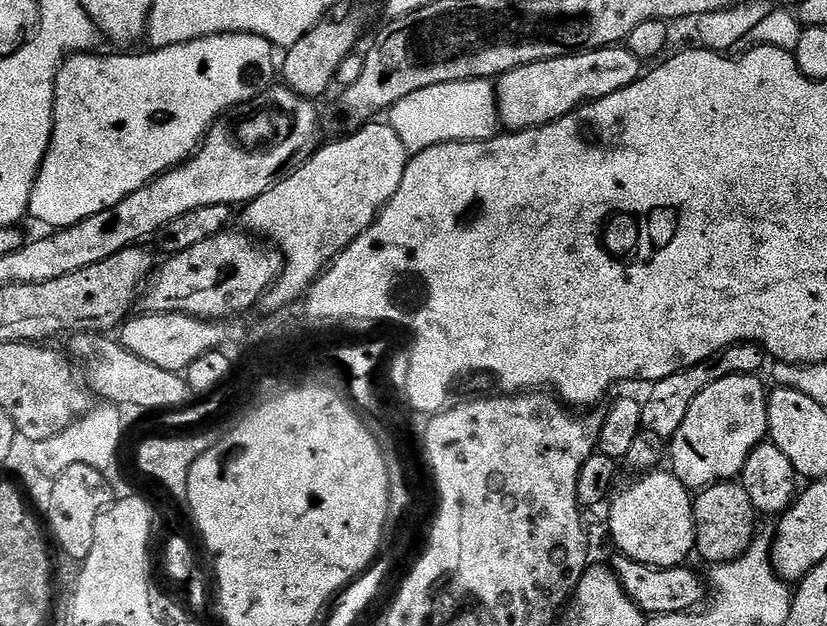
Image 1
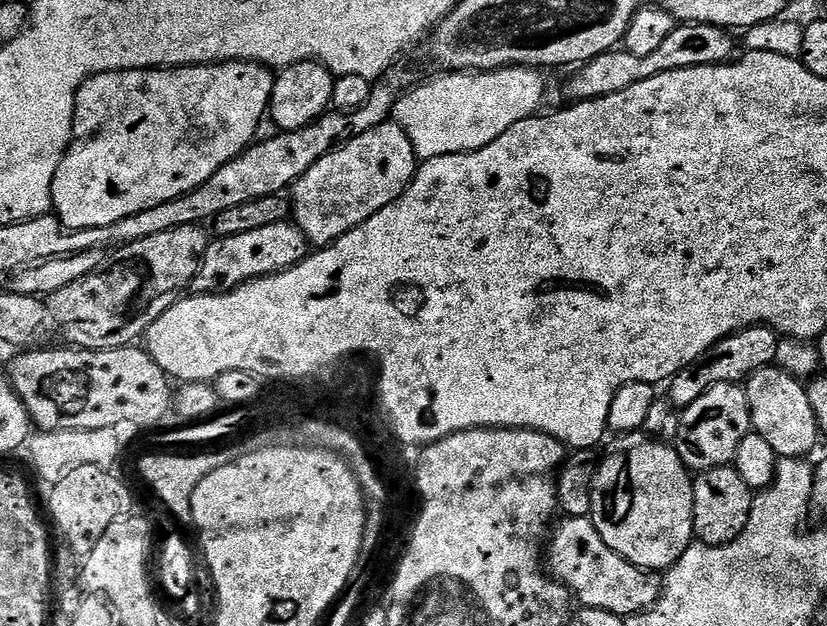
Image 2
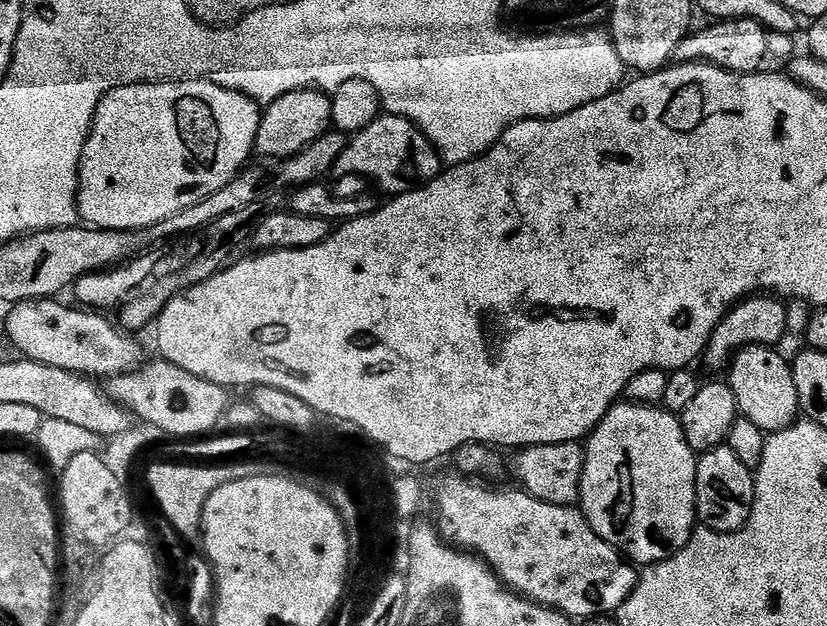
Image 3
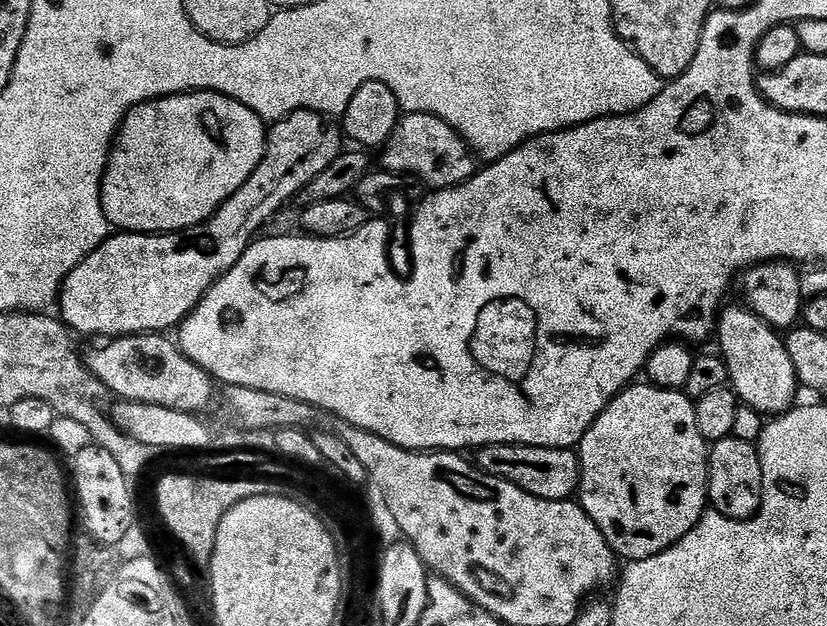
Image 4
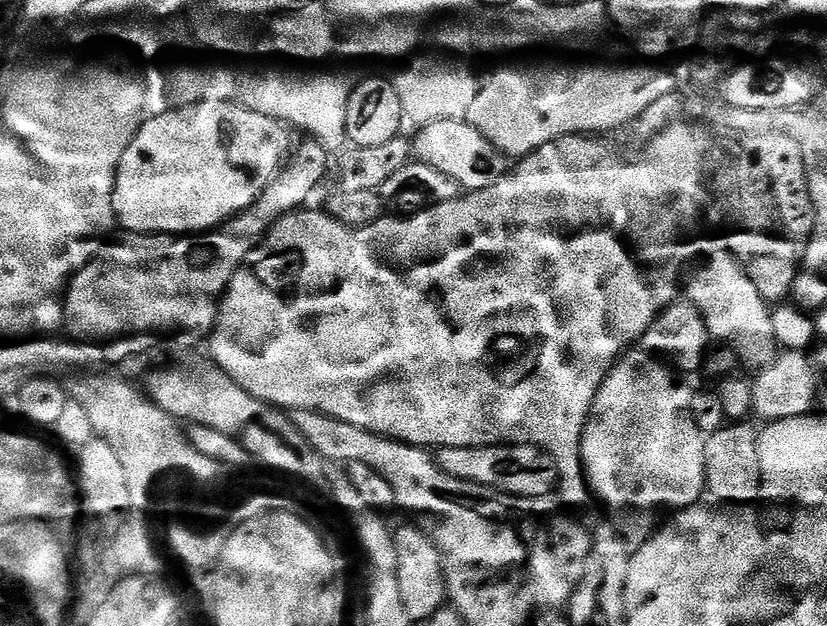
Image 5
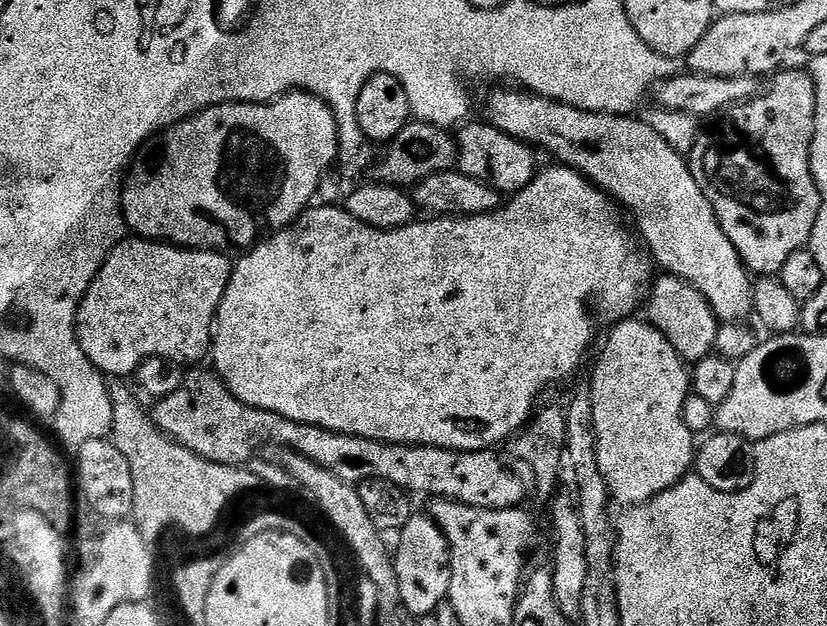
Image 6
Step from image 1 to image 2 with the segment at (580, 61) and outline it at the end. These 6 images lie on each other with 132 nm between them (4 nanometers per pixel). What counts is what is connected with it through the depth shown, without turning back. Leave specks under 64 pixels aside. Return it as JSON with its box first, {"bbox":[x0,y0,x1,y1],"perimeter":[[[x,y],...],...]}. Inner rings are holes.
{"bbox":[568,24,736,100],"perimeter":[[[681,24],[666,37],[666,42],[658,45],[658,50],[651,54],[639,56],[626,50],[613,50],[602,54],[587,64],[577,67],[576,72],[568,80],[568,100],[597,100],[610,94],[618,94],[634,82],[646,82],[646,78],[654,78],[658,74],[666,74],[670,70],[686,70],[694,66],[710,66],[711,64],[726,64],[733,59],[732,51],[736,44],[732,41],[733,33],[726,28],[710,26],[709,24]]]}

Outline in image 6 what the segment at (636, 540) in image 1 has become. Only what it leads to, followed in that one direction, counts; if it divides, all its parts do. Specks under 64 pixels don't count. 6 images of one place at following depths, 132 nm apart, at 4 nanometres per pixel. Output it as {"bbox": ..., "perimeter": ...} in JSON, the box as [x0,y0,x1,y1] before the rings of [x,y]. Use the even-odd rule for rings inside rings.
{"bbox":[590,318,698,506],"perimeter":[[[625,318],[613,327],[616,329],[609,334],[596,369],[590,372],[598,470],[602,470],[611,499],[627,506],[644,504],[659,492],[673,488],[693,471],[698,451],[697,441],[692,441],[695,440],[694,433],[682,418],[682,406],[690,395],[689,369],[658,329],[643,319],[636,319]]]}

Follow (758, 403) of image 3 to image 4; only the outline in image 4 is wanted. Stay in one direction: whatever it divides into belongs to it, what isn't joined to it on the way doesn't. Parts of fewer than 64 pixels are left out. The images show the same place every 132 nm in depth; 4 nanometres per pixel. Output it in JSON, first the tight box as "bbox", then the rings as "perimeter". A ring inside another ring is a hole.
{"bbox":[714,306,798,414],"perimeter":[[[737,306],[719,313],[714,336],[720,339],[718,352],[728,371],[728,384],[743,407],[753,408],[761,414],[783,414],[793,407],[795,400],[792,399],[798,389],[796,371],[777,329],[758,319],[747,308]]]}

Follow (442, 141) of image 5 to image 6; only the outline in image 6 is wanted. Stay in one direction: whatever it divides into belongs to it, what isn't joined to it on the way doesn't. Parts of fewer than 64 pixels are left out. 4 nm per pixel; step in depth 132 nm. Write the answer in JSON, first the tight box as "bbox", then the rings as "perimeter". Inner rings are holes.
{"bbox":[456,123,538,194],"perimeter":[[[465,123],[456,136],[459,171],[475,180],[488,181],[488,185],[501,194],[515,194],[530,186],[538,171],[537,153],[523,140],[514,139],[490,123],[472,123]]]}

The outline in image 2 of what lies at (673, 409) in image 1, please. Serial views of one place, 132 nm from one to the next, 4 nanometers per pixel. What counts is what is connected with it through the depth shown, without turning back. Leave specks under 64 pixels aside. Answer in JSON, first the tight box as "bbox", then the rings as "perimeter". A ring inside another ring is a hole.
{"bbox":[666,324,780,410],"perimeter":[[[755,324],[752,328],[743,328],[741,332],[735,332],[733,336],[722,338],[722,342],[706,350],[706,354],[690,362],[690,366],[686,366],[672,377],[667,385],[667,388],[669,387],[666,392],[667,399],[672,401],[673,406],[683,410],[694,402],[698,402],[698,398],[702,398],[702,394],[706,394],[710,386],[740,384],[747,381],[748,377],[753,376],[758,369],[775,365],[780,339],[777,332],[769,328],[767,324]]]}

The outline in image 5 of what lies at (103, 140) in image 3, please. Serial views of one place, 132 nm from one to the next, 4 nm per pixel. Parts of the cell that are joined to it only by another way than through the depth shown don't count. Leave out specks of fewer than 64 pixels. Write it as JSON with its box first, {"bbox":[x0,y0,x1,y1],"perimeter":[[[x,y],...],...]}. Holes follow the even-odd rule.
{"bbox":[112,100,294,234],"perimeter":[[[229,100],[187,104],[150,118],[126,146],[116,171],[112,205],[119,227],[128,234],[199,234],[247,210],[280,173],[294,148],[293,129],[285,121],[266,118]]]}

